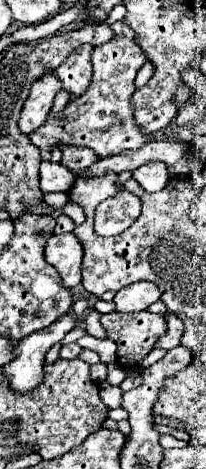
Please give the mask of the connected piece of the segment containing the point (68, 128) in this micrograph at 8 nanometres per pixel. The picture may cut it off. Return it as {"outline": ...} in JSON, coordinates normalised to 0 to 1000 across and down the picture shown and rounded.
{"outline":[[[553,47],[534,55],[553,64],[553,81],[495,98],[456,102],[447,136],[456,162],[447,179],[369,217],[340,217],[311,235],[311,247],[243,243],[233,256],[146,286],[155,307],[204,320],[252,320],[272,307],[359,307],[359,311],[427,311],[485,337],[583,328],[592,320],[670,316],[728,303],[728,286],[699,286],[680,269],[650,260],[650,166],[670,149],[699,141],[709,119],[650,90],[650,68],[602,47]]]}

